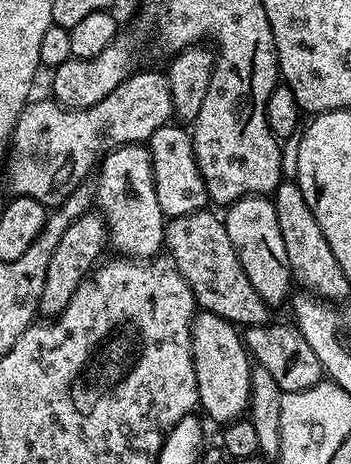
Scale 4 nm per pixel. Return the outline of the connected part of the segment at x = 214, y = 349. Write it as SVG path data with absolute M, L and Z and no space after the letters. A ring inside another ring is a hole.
M197 312L192 318L192 358L198 379L198 405L201 410L204 408L203 416L217 421L220 427L241 420L248 411L254 368L253 358L244 345L241 330L218 315Z

